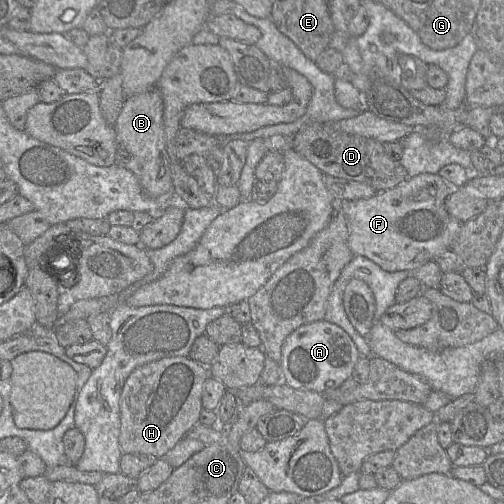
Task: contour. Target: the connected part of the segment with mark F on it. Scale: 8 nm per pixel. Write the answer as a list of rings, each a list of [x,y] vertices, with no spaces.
[[[422,173],[415,177],[408,178],[401,184],[381,191],[377,192],[375,195],[371,196],[370,198],[363,198],[363,199],[357,199],[357,200],[341,200],[341,201],[335,201],[335,210],[336,208],[341,209],[341,211],[345,214],[347,221],[348,221],[348,239],[347,239],[347,245],[351,252],[354,255],[361,255],[365,256],[366,258],[372,260],[375,264],[380,266],[383,270],[388,272],[395,272],[395,271],[413,271],[420,266],[424,265],[430,260],[433,260],[434,257],[440,255],[447,249],[451,247],[451,244],[456,239],[460,227],[463,223],[458,221],[457,219],[453,218],[448,214],[448,212],[445,209],[445,199],[450,194],[450,183],[445,181],[440,175],[438,174],[430,174],[430,173]]]

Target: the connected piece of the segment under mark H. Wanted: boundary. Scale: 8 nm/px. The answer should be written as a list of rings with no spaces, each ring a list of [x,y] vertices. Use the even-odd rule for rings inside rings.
[[[189,356],[163,358],[136,368],[126,379],[119,400],[119,445],[123,454],[163,458],[199,423],[202,392],[210,377],[208,367]]]

